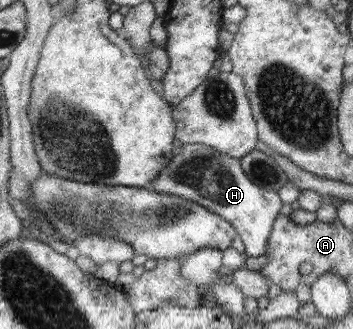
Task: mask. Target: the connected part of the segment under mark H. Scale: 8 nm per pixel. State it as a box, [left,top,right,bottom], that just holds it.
[140,144,284,257]

